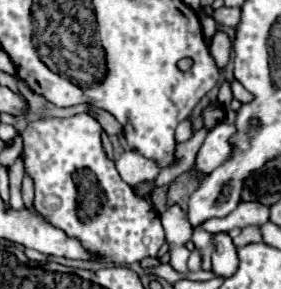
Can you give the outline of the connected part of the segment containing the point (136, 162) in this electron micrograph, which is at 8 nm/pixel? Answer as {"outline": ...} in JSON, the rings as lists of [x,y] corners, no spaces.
{"outline":[[[135,150],[123,152],[117,158],[115,166],[117,166],[121,178],[129,186],[137,186],[137,184],[143,184],[143,182],[153,182],[159,174],[159,166],[155,166],[155,162],[151,162],[149,158],[143,158]]]}

